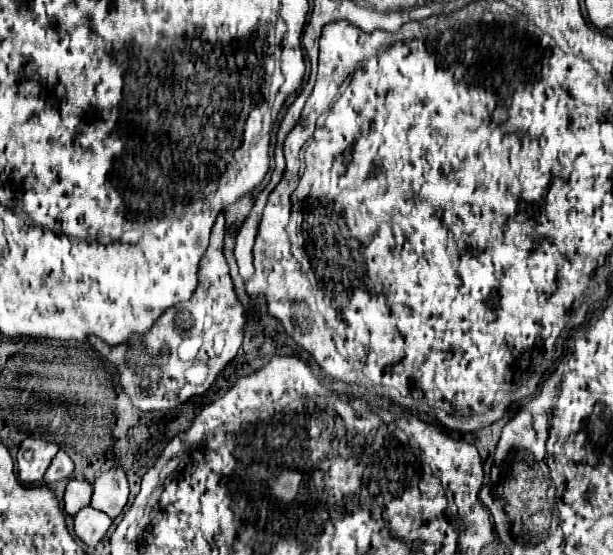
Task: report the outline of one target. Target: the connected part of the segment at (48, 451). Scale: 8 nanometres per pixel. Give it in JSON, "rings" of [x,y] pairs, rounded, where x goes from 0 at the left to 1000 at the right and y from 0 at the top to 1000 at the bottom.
{"rings":[[[41,789],[28,814],[28,854],[41,872],[60,872],[70,865],[96,804],[70,789]]]}

